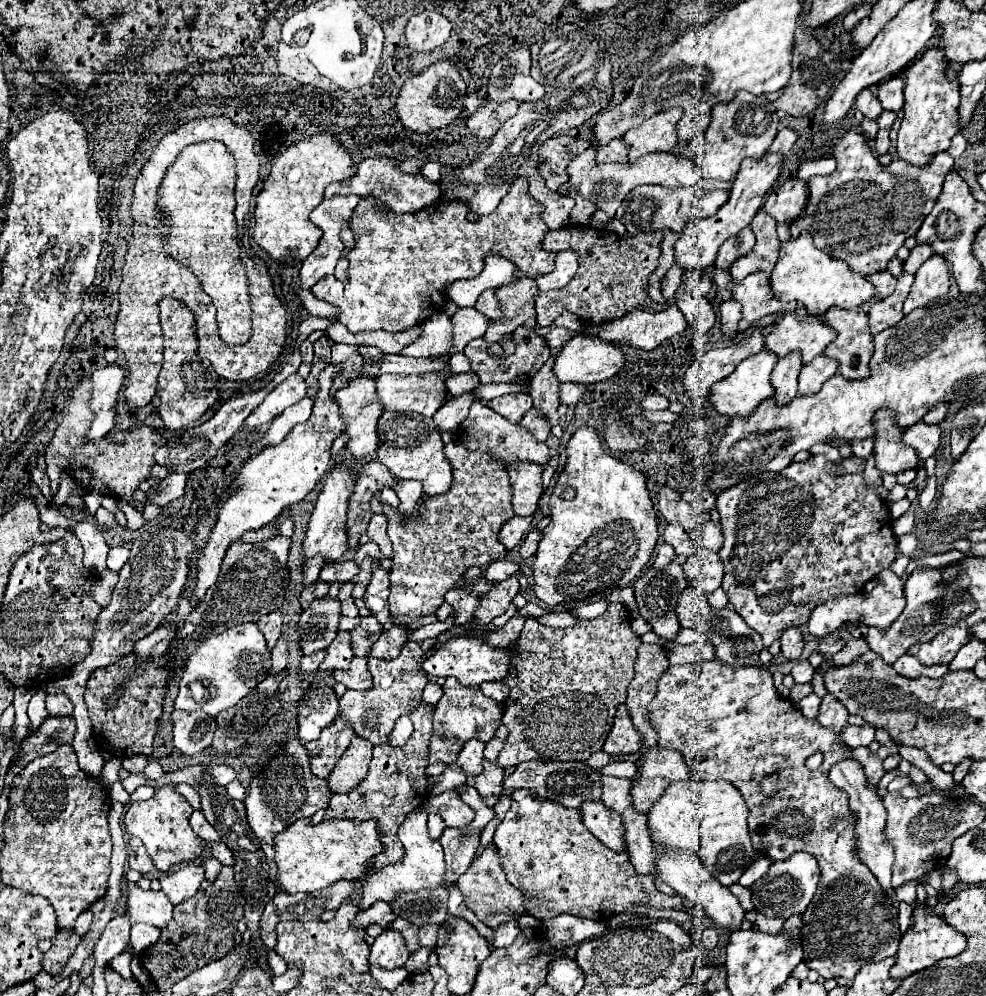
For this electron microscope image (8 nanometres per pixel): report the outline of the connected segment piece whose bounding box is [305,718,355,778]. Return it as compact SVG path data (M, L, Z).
M337 718L333 726L321 732L319 740L307 742L305 748L309 752L311 772L317 778L329 778L331 768L337 764L341 754L347 750L353 736L355 732L351 732L351 726L347 726L343 718Z

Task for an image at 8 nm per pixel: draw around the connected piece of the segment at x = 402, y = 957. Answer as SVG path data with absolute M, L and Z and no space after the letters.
M387 928L371 944L369 964L391 970L391 968L401 968L409 956L411 952L407 950L403 936L397 930Z

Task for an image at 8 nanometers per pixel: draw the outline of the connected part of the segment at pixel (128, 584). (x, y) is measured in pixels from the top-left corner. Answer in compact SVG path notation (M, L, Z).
M159 528L159 530L143 532L133 542L131 556L119 572L119 582L113 590L113 600L95 618L95 632L93 632L93 638L91 638L91 652L87 654L85 660L77 662L71 668L69 676L59 678L49 688L45 688L45 694L63 692L65 696L71 698L71 702L75 706L73 718L76 722L72 747L77 752L79 766L91 776L101 774L101 770L105 766L105 760L101 758L99 752L95 752L87 746L89 738L93 736L89 712L87 712L87 706L83 702L83 692L85 692L87 680L97 668L105 668L109 664L115 664L119 658L131 654L135 644L141 638L145 638L147 634L151 634L163 622L163 618L169 612L173 612L173 608L177 606L177 602L181 598L183 584L187 580L187 552L191 552L191 540L183 530Z

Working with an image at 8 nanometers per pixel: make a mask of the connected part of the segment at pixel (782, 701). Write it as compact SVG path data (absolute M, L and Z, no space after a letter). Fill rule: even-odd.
M641 644L639 650L637 650L637 658L635 658L635 678L631 680L629 684L629 690L627 690L627 710L631 714L631 720L635 724L635 728L639 730L639 736L641 736L641 754L645 754L647 750L655 748L657 746L657 736L659 736L659 746L661 748L667 748L667 750L675 750L683 756L689 772L691 772L691 778L693 780L727 780L731 782L737 790L741 790L745 802L747 802L747 808L749 808L749 834L751 834L751 842L755 844L755 850L763 856L769 856L771 860L785 860L789 858L793 852L807 852L811 854L817 862L819 862L819 868L821 868L821 878L819 878L819 886L817 886L817 892L811 900L811 904L807 906L807 910L803 912L803 928L801 928L801 940L803 940L803 952L805 952L805 962L811 970L817 970L819 976L823 976L825 980L827 978L853 978L861 966L869 964L869 962L881 962L889 956L895 956L897 954L897 948L899 948L899 940L901 940L901 932L899 932L899 922L897 922L897 910L895 906L887 900L887 894L883 892L881 884L877 882L877 878L871 874L871 870L857 858L857 834L855 834L855 818L849 810L849 794L841 788L837 788L831 780L829 780L829 770L833 764L849 758L849 750L839 746L835 742L835 730L833 728L823 728L817 720L807 720L799 706L787 698L781 698L773 686L773 678L771 678L771 672L767 668L759 668L759 666L747 666L747 668L731 668L731 666L723 666L721 662L713 660L713 662L697 662L697 664L685 664L685 666L669 666L669 658L663 650L663 646L659 644ZM815 752L821 752L823 754L823 764L817 768L817 770L809 770L805 766L805 760L815 754ZM773 772L779 772L779 780L777 780L777 792L775 796L763 796L761 794L761 780Z

